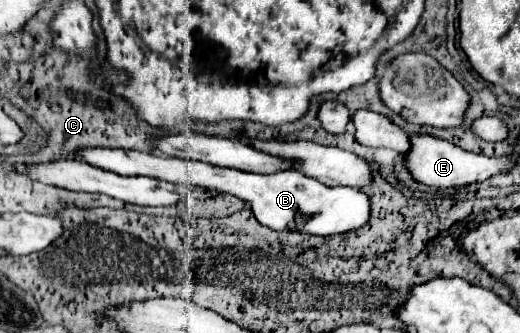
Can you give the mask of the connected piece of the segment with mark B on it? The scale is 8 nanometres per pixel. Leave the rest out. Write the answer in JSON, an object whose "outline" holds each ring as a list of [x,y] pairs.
{"outline":[[[78,148],[74,150],[72,158],[98,166],[102,170],[118,172],[122,176],[150,176],[174,184],[192,184],[214,192],[234,194],[244,202],[250,202],[256,220],[272,230],[292,230],[292,232],[330,236],[330,234],[344,234],[356,230],[364,226],[370,218],[370,198],[362,190],[350,186],[332,188],[314,178],[302,176],[296,170],[254,174],[234,168],[220,168],[206,162],[188,162],[182,158],[170,158],[138,150],[122,150],[122,148]]]}

